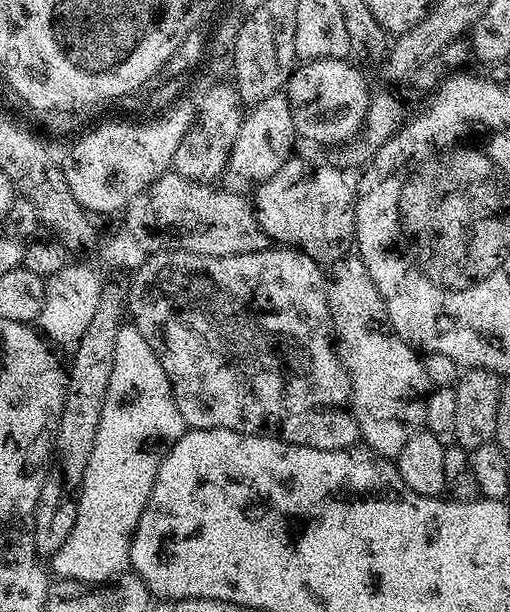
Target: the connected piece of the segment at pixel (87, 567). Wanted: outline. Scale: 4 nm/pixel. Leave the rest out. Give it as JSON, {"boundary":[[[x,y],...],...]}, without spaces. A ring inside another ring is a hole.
{"boundary":[[[122,324],[119,340],[115,340],[115,368],[111,368],[111,384],[107,384],[107,400],[103,404],[103,420],[99,420],[99,436],[95,436],[95,448],[91,448],[91,460],[87,460],[87,472],[77,499],[75,528],[71,528],[67,544],[63,544],[63,548],[59,548],[51,558],[51,570],[58,579],[100,584],[113,581],[130,569],[133,533],[139,524],[139,516],[143,516],[147,508],[163,448],[178,442],[186,429],[173,399],[167,372],[163,372],[163,364],[159,364],[159,356],[155,356],[151,344],[143,340],[143,332],[139,332],[137,326]]]}

